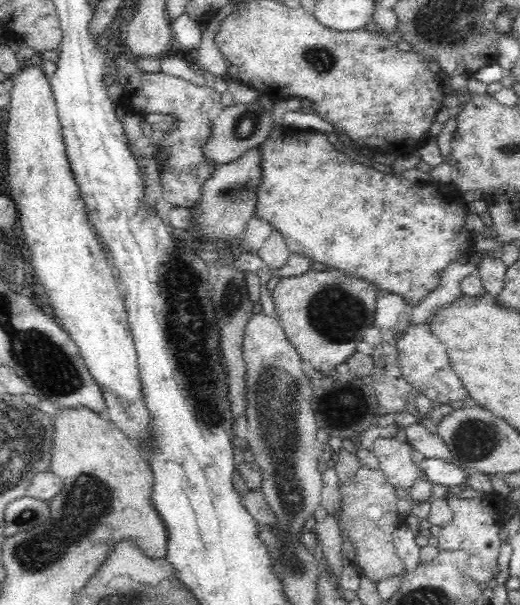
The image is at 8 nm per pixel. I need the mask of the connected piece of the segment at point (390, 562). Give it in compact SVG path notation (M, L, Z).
M359 465L346 481L337 482L339 508L335 510L333 517L355 551L353 565L361 569L363 578L374 583L391 574L405 571L404 562L393 546L393 533L404 522L397 510L398 499L395 489L381 469L370 469L366 465Z

